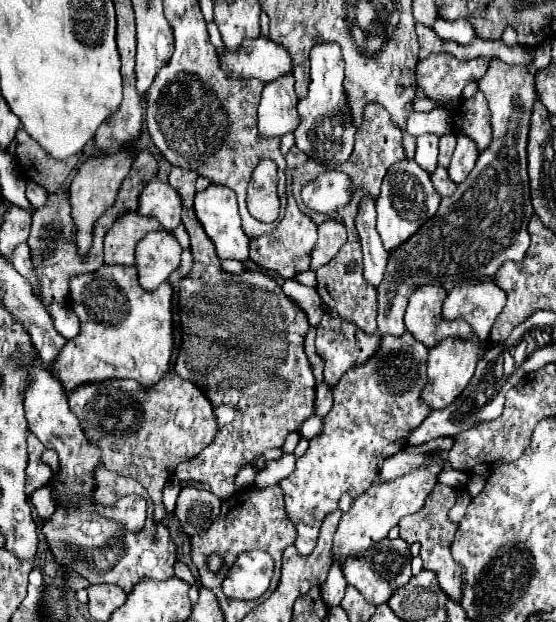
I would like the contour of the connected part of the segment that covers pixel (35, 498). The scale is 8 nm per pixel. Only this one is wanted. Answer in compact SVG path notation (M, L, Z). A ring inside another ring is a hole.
M49 485L40 488L40 490L36 490L36 492L30 496L30 500L32 500L32 504L34 504L34 508L36 508L36 512L38 512L38 516L40 516L42 520L48 520L55 512L56 506L51 498Z

